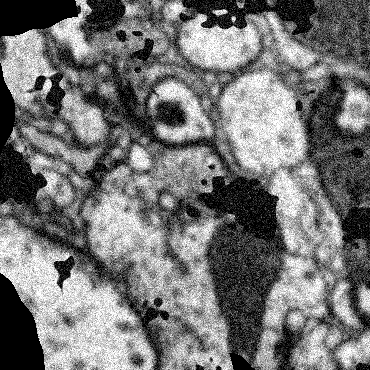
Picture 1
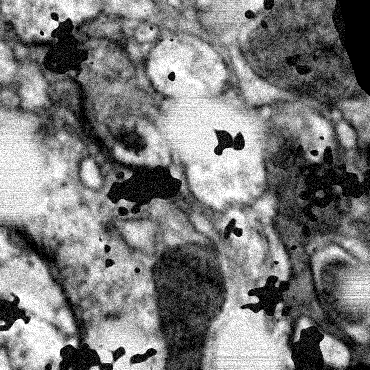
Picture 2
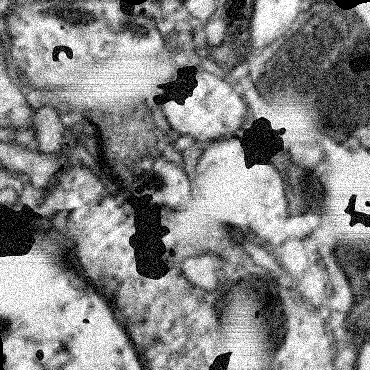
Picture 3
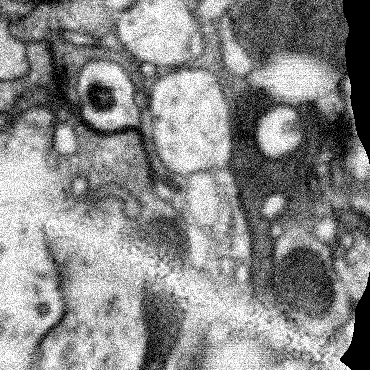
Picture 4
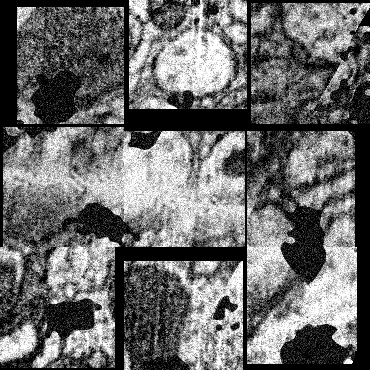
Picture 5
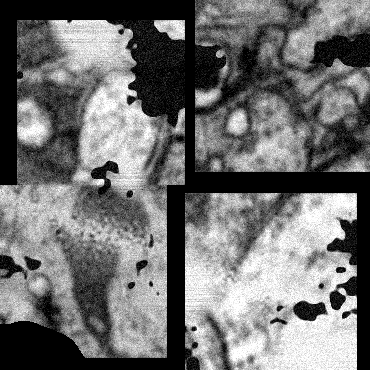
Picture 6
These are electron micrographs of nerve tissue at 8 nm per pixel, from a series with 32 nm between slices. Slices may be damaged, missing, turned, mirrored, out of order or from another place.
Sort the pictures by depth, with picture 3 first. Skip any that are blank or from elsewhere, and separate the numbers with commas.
3, 2, 5, 1, 6, 4

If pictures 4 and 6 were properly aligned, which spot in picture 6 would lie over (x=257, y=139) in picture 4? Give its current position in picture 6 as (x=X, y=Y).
(x=52, y=133)

